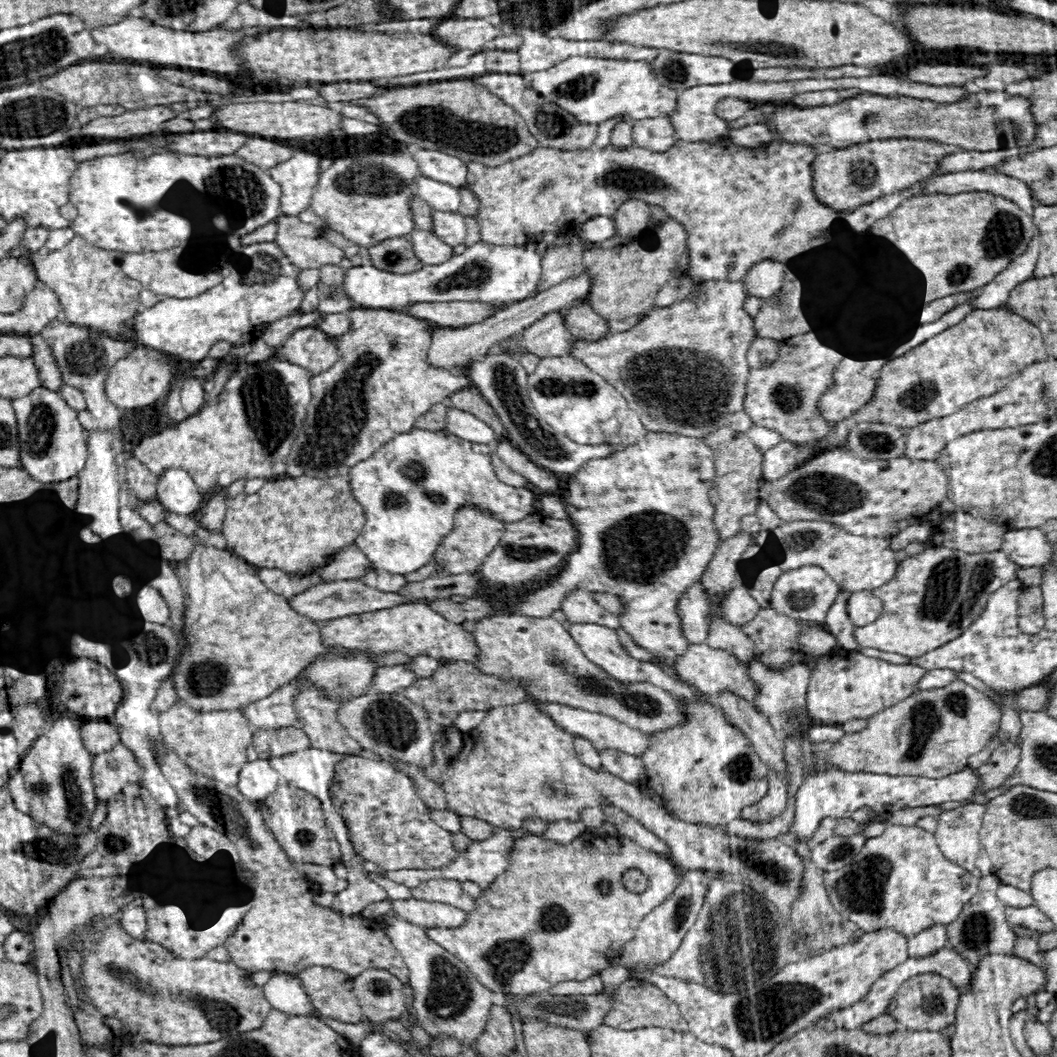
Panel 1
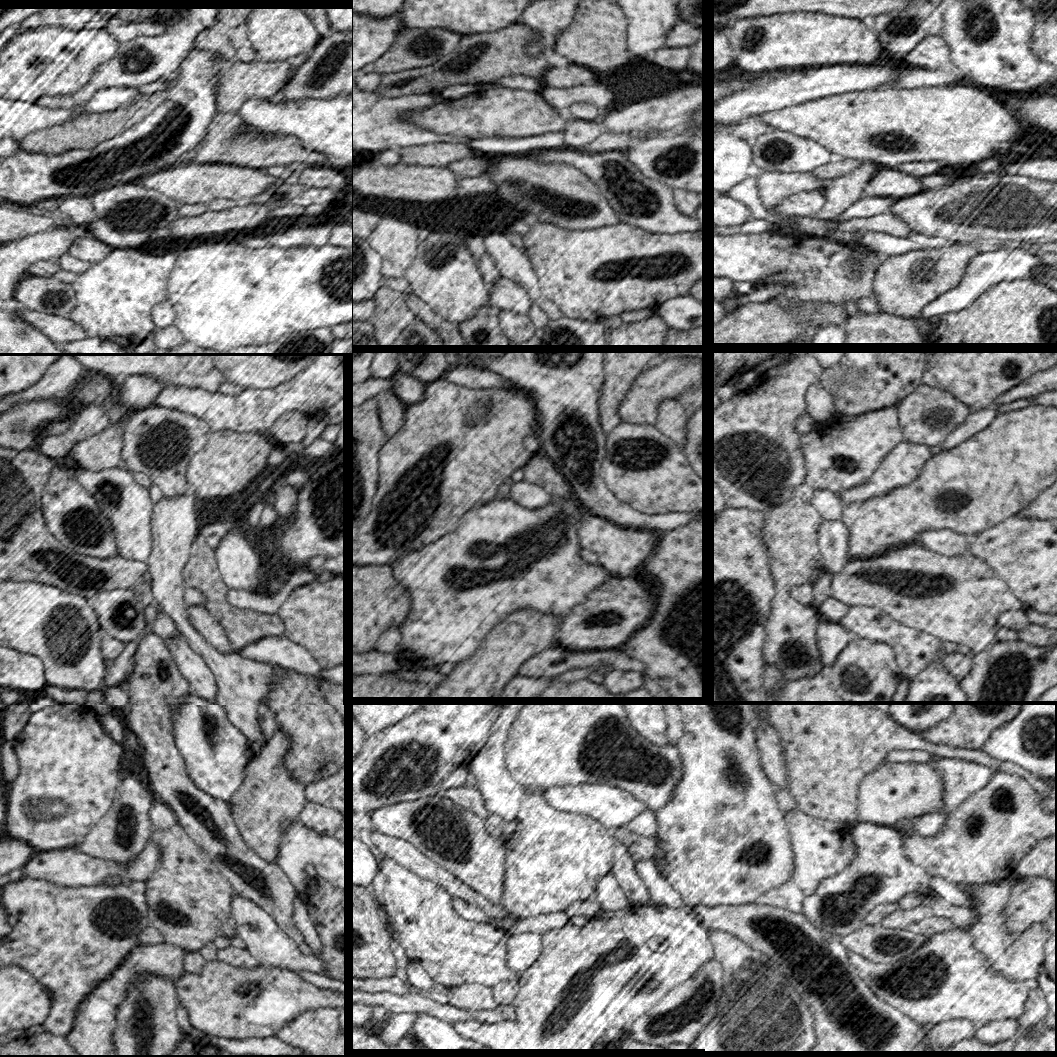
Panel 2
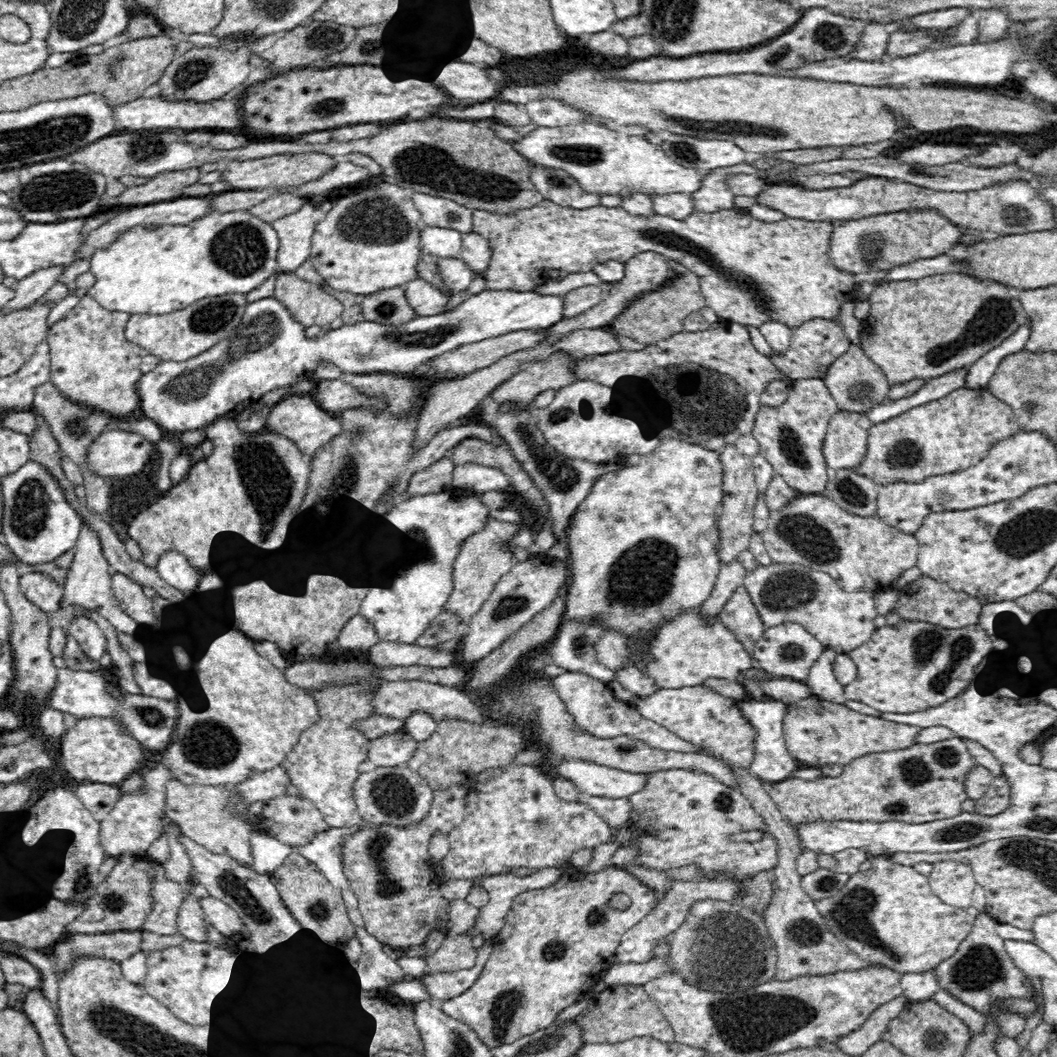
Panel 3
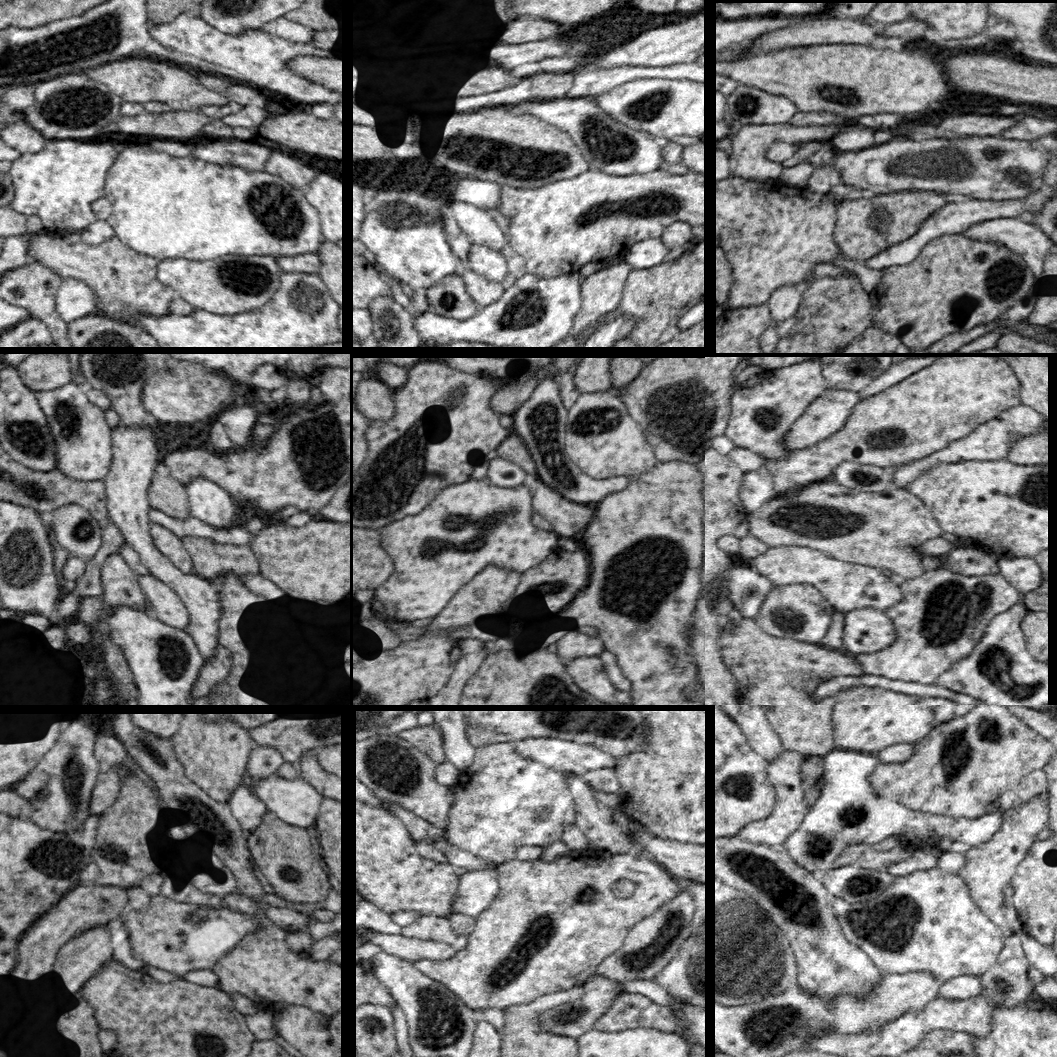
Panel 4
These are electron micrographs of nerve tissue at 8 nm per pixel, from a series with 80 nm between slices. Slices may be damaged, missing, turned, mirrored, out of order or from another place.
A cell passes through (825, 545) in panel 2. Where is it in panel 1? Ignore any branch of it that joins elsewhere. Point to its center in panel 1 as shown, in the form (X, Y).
(786, 458)

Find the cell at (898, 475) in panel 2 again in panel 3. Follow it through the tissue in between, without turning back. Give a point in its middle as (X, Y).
(847, 441)

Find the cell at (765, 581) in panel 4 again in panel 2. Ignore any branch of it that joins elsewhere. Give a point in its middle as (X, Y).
(832, 637)

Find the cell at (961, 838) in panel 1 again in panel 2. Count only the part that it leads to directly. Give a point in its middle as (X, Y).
(1033, 898)

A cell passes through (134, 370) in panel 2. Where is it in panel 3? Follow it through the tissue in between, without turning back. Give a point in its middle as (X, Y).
(92, 364)

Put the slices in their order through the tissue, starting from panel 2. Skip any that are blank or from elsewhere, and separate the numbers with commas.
2, 4, 1, 3

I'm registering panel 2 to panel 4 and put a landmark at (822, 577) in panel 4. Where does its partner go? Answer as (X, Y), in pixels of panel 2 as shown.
(899, 643)

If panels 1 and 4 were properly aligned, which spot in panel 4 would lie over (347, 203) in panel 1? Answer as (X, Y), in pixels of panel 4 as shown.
(396, 236)

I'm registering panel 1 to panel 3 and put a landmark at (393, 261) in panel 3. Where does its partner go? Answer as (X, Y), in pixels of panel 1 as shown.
(399, 212)

